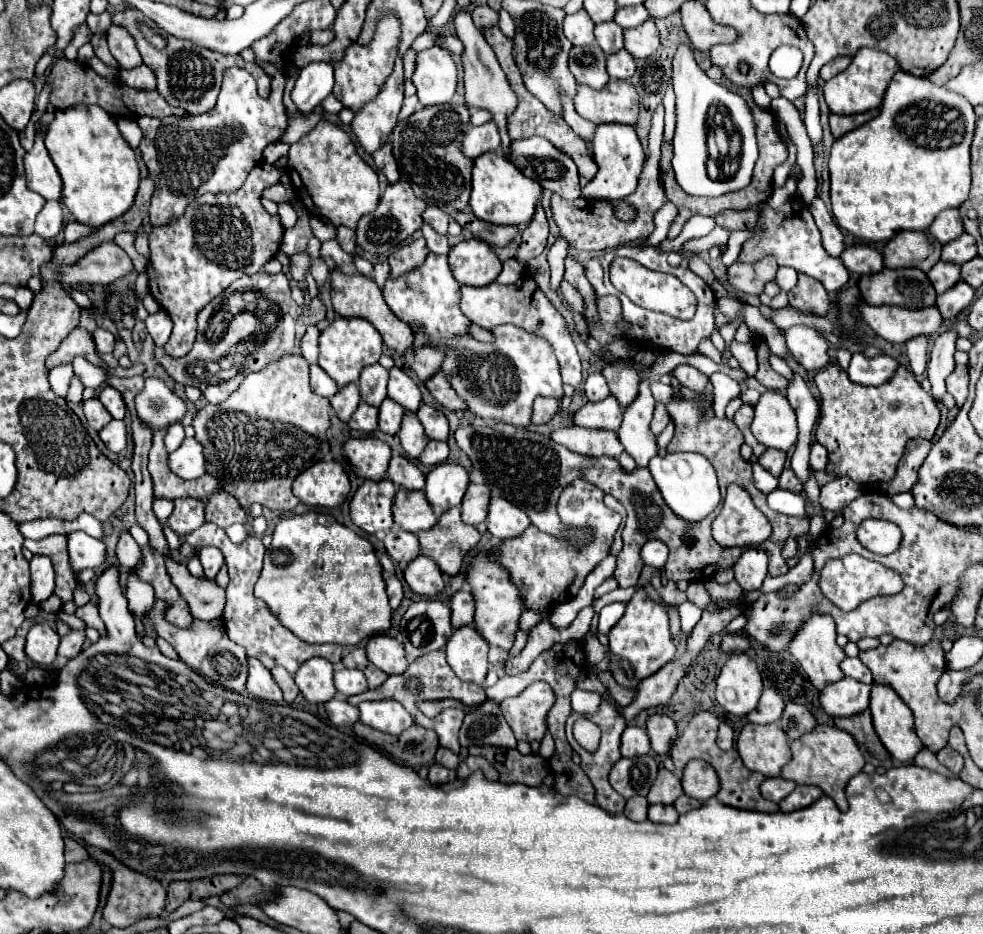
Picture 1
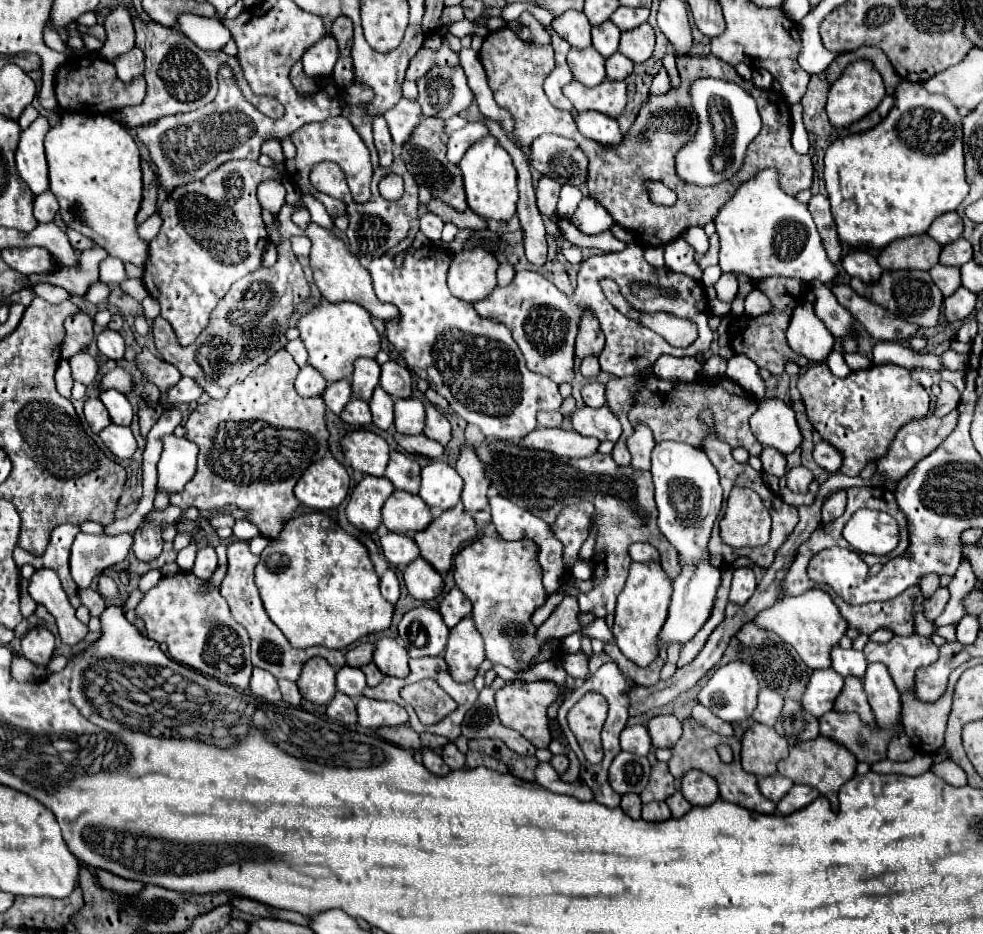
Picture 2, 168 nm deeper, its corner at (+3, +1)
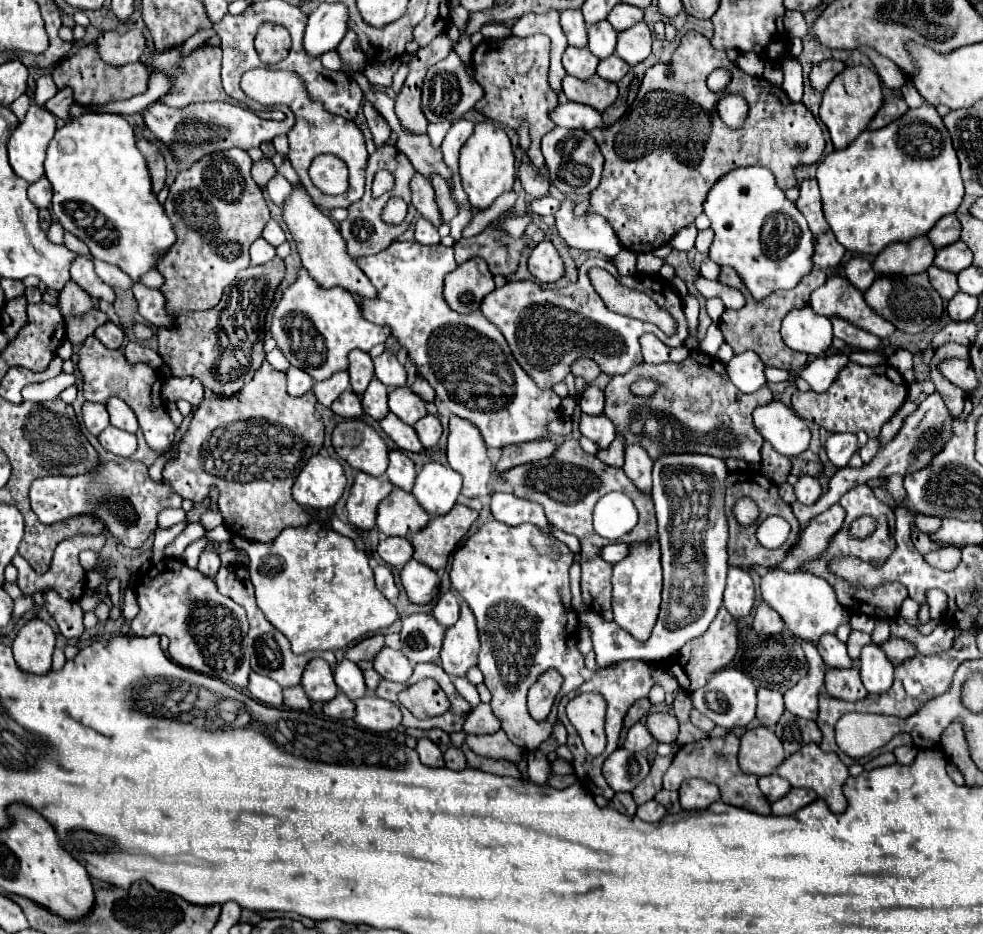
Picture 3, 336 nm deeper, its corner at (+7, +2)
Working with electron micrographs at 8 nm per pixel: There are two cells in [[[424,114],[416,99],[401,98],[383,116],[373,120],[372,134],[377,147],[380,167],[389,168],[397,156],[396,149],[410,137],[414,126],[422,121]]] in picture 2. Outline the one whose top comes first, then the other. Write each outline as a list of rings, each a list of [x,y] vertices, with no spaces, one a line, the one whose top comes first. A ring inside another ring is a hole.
[[[401,98],[399,103],[390,111],[384,113],[395,149],[403,145],[406,138],[410,137],[414,126],[422,121],[424,114],[416,99]]]
[[[383,116],[376,117],[372,123],[372,134],[375,147],[377,147],[380,167],[389,168],[397,156],[389,126],[387,126],[387,121]]]

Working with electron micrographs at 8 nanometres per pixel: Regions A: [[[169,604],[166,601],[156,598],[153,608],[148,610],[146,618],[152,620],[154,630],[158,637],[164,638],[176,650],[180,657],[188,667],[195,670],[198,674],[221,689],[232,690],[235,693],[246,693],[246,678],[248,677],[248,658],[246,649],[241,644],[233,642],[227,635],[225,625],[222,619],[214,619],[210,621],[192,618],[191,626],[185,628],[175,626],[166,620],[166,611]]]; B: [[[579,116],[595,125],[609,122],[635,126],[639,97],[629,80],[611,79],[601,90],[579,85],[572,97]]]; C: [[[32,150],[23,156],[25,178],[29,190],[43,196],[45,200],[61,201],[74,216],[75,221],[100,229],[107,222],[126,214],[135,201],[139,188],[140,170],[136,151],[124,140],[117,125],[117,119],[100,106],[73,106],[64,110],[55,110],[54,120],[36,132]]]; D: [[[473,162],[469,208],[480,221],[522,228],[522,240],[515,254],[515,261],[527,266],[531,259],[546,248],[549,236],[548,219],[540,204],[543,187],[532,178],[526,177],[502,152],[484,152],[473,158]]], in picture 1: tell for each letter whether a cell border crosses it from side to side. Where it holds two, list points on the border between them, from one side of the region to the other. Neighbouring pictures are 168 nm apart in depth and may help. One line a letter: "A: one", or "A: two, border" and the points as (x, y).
A: one
B: one
C: two, border (44, 130), (43, 141), (46, 151), (61, 180), (60, 200)
D: two, border (539, 204), (535, 207), (531, 220), (522, 228)

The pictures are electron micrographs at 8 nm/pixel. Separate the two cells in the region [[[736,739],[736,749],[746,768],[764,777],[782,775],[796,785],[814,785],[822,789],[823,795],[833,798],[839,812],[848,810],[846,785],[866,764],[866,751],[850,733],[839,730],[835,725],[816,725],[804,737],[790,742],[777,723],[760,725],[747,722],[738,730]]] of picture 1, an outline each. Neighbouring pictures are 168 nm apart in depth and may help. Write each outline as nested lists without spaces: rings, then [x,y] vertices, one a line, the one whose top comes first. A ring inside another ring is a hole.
[[[747,722],[738,730],[736,739],[735,746],[744,766],[764,777],[781,775],[783,766],[791,760],[790,741],[777,723],[760,725]]]
[[[816,725],[804,737],[791,741],[789,746],[791,760],[783,766],[781,775],[796,785],[814,785],[822,789],[823,795],[833,798],[839,812],[847,811],[846,785],[866,764],[866,751],[856,743],[855,738],[835,725]]]

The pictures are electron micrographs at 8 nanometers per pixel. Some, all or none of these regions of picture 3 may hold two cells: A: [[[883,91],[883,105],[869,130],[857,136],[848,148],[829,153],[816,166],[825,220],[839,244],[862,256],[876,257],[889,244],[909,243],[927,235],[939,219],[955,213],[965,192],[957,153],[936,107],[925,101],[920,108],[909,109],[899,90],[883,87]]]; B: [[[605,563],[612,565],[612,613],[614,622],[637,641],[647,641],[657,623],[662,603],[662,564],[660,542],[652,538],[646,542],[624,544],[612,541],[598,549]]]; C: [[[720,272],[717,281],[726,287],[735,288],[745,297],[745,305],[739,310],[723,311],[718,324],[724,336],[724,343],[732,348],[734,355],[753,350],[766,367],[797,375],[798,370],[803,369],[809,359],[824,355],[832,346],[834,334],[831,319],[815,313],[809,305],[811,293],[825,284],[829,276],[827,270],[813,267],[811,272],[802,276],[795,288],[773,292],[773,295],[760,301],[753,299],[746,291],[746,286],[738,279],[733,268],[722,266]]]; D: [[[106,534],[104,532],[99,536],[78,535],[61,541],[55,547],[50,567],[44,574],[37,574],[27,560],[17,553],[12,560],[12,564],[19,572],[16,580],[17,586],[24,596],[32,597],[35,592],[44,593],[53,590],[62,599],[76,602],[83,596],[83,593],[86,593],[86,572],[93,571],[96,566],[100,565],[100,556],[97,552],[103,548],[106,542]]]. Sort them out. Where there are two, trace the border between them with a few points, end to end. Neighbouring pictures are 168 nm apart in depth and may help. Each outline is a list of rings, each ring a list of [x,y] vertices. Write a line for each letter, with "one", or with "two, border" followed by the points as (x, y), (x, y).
A: two, border (910, 109), (886, 125), (878, 129), (869, 130)
B: two, border (628, 544), (628, 553), (619, 561), (611, 564)
C: two, border (808, 305), (789, 311), (781, 321), (779, 332), (790, 349), (802, 351), (810, 358)
D: two, border (96, 552), (87, 549), (78, 556), (80, 565), (86, 571)

